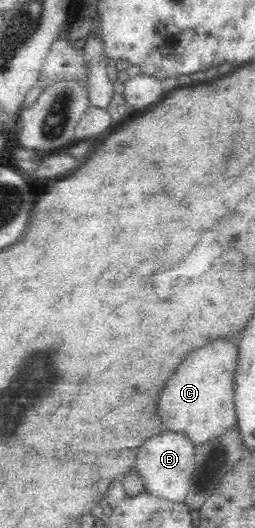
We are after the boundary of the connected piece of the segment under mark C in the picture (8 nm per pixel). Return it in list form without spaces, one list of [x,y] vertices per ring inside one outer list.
[[[230,338],[210,340],[206,346],[192,350],[166,380],[156,412],[162,420],[162,428],[186,432],[190,441],[198,445],[222,434],[223,430],[237,424],[235,386],[239,357],[238,346]]]

